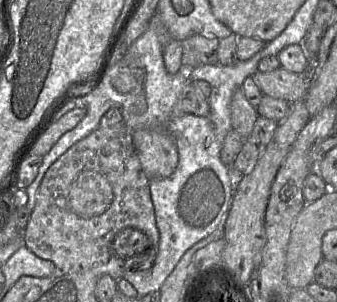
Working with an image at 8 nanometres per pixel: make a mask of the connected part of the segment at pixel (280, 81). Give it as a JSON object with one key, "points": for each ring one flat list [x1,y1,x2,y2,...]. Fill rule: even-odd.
{"points":[[281,66,268,73,257,71,253,77,263,95,283,99,290,104,303,100,308,89,305,75,292,73]]}

